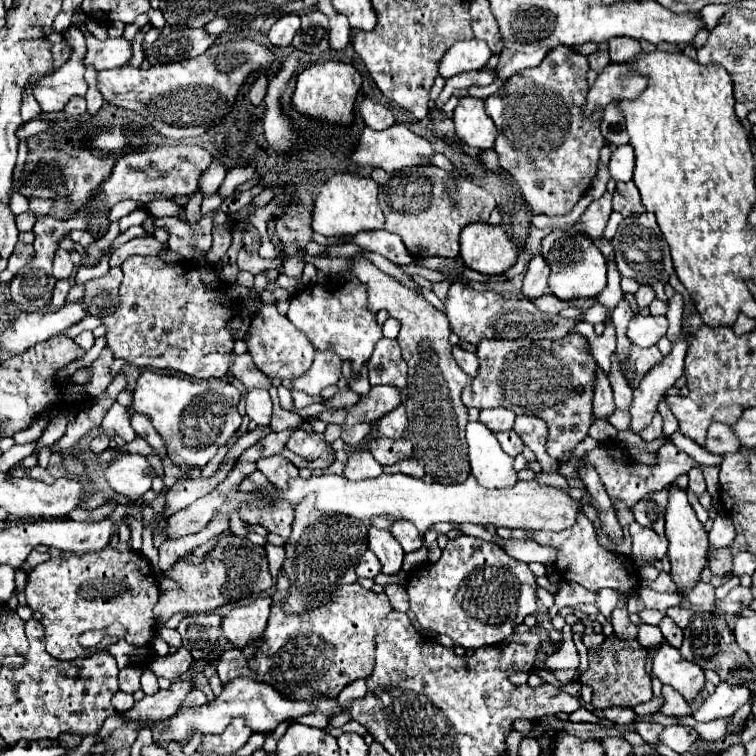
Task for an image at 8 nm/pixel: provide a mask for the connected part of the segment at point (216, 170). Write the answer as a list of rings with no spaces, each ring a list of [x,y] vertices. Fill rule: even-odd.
[[[214,159],[212,165],[204,171],[204,181],[202,181],[202,185],[200,185],[200,189],[204,191],[204,195],[216,193],[218,187],[222,185],[226,173],[228,173],[228,167],[226,167],[220,159]]]

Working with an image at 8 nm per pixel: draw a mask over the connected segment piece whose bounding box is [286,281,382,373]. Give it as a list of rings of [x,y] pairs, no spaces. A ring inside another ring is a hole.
[[[356,281],[342,283],[332,293],[326,293],[326,289],[320,285],[306,287],[300,295],[292,297],[286,317],[310,339],[316,349],[332,347],[340,355],[340,359],[348,359],[352,363],[352,369],[356,373],[360,373],[362,363],[370,359],[374,345],[382,339],[382,327],[366,307],[364,285]]]

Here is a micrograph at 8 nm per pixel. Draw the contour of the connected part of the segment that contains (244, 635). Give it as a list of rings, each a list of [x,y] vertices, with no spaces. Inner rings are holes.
[[[258,597],[246,605],[234,607],[222,619],[222,631],[228,637],[228,641],[238,649],[244,649],[248,643],[262,637],[268,623],[270,607],[272,607],[270,597]]]

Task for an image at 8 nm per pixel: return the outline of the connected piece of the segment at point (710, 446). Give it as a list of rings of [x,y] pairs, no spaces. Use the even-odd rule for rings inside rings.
[[[712,423],[706,435],[704,449],[714,455],[724,455],[724,453],[734,453],[740,449],[740,443],[736,443],[736,437],[732,435],[732,429],[724,423]]]

